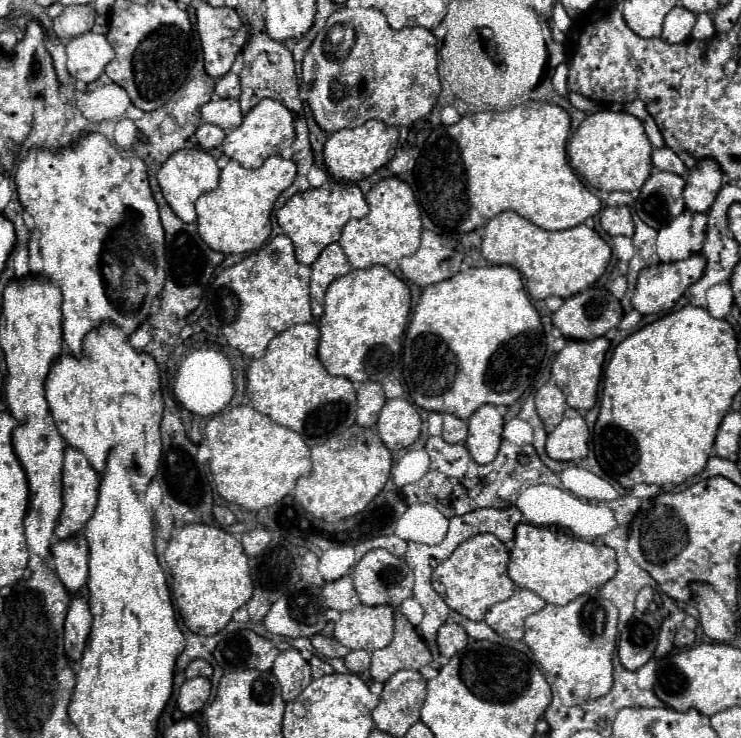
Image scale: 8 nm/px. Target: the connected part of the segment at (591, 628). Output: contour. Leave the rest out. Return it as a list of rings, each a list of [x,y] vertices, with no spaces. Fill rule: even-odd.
[[[599,592],[581,594],[565,606],[547,604],[543,610],[525,618],[525,638],[523,640],[533,650],[549,684],[553,686],[555,694],[561,698],[563,704],[567,704],[567,706],[585,704],[611,690],[611,686],[613,686],[611,654],[615,650],[615,640],[617,640],[617,618],[619,618],[617,608],[609,600],[605,600]]]

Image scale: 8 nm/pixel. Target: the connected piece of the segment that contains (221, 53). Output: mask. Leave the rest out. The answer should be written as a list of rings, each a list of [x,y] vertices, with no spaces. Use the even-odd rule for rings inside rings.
[[[203,2],[197,8],[197,30],[199,30],[203,49],[204,68],[213,78],[221,78],[223,74],[227,74],[231,70],[231,64],[235,62],[237,54],[245,48],[245,44],[249,42],[249,34],[251,34],[251,28],[247,24],[243,24],[237,10],[227,8],[227,6],[213,8],[207,2]]]

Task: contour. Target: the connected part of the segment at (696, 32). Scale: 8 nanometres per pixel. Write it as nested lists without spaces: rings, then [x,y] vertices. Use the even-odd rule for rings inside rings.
[[[701,12],[697,14],[697,22],[693,26],[693,38],[697,40],[705,40],[705,38],[711,38],[715,34],[715,28],[713,28],[713,20],[709,14]]]

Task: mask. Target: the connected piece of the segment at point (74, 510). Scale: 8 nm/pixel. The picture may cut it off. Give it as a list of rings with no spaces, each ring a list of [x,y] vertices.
[[[65,448],[65,464],[63,464],[63,512],[55,526],[55,538],[65,540],[75,532],[83,532],[85,522],[93,516],[97,508],[97,494],[99,494],[99,472],[87,462],[85,454],[75,448]]]

